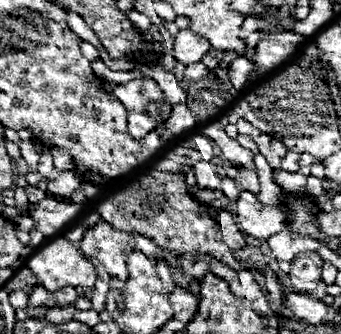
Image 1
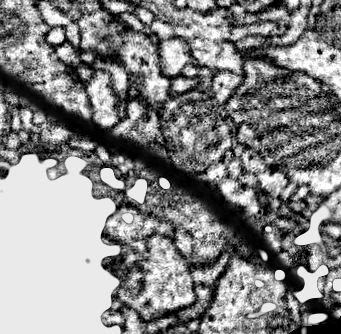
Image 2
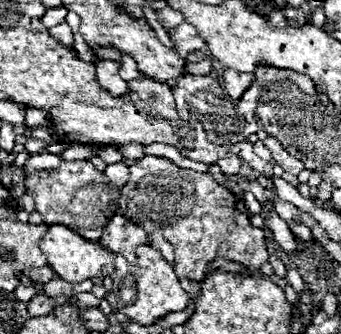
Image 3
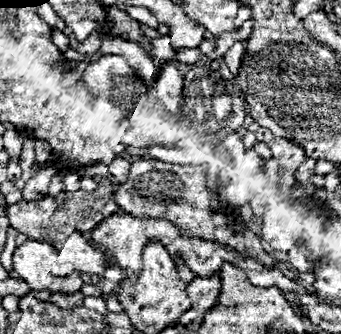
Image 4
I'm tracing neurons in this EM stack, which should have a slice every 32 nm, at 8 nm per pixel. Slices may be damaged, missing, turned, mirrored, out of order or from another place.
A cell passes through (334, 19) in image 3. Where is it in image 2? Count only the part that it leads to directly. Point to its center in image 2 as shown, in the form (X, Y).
(334, 27)

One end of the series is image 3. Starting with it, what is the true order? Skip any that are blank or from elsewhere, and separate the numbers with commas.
3, 2, 1, 4

